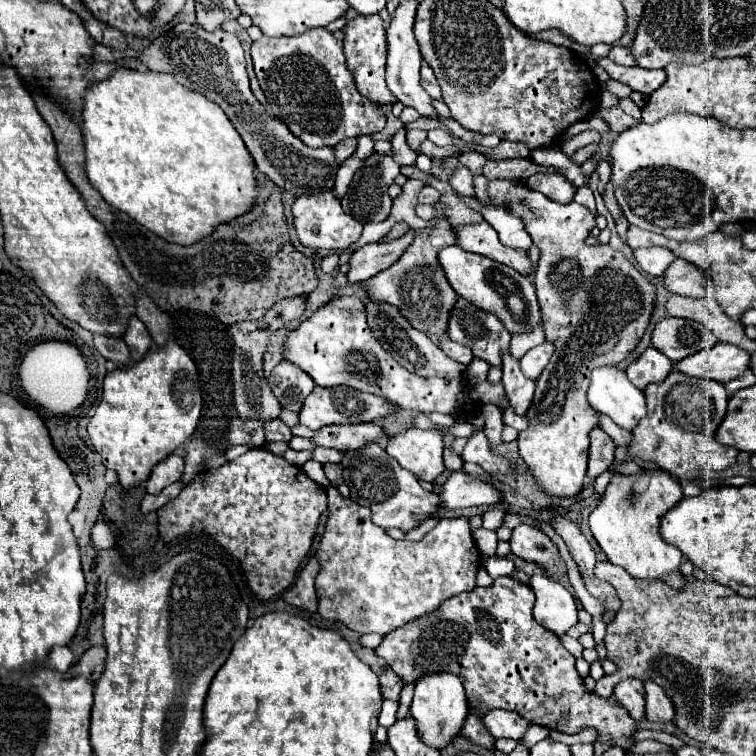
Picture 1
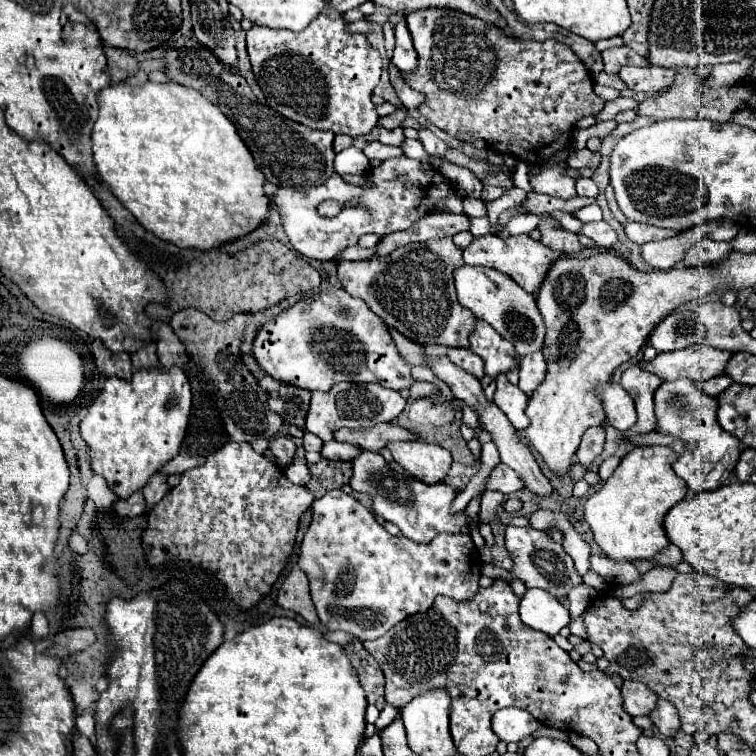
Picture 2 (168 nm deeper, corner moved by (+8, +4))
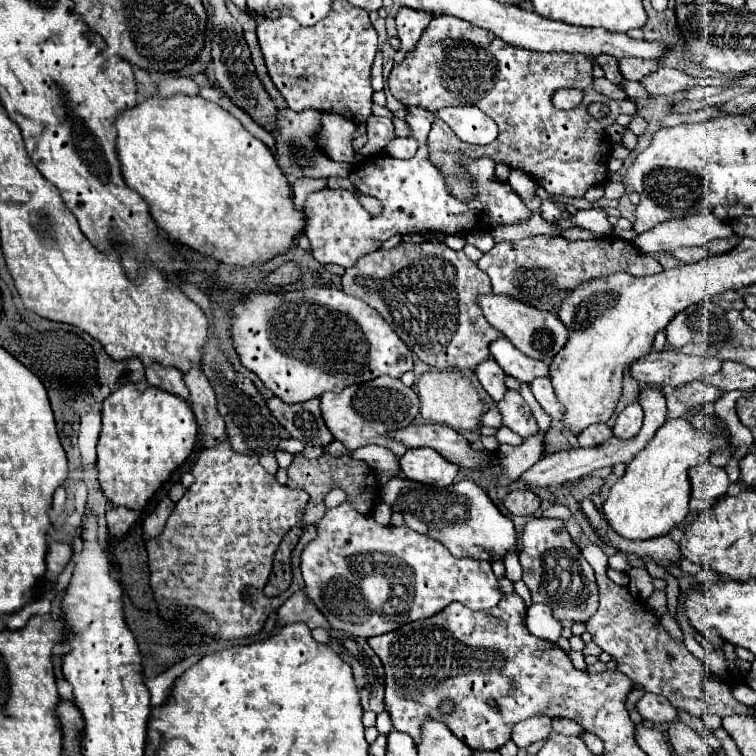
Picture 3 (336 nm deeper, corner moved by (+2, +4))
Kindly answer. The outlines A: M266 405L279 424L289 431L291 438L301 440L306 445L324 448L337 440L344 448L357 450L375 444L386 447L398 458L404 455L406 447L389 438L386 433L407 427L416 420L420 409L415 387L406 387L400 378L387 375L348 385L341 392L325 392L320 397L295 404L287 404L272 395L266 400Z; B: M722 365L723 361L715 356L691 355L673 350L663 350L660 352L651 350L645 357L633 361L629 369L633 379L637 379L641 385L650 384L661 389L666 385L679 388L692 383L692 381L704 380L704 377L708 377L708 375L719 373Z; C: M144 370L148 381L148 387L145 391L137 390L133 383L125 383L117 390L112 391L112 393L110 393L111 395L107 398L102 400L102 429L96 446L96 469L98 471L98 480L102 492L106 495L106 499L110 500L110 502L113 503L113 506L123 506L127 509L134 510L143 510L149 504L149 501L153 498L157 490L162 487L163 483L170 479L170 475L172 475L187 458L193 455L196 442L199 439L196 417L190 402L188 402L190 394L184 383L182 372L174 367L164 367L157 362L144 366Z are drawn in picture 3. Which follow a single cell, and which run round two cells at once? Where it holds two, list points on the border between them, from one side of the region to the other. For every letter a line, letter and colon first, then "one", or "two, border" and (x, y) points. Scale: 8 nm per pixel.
A: two, border (320, 397), (320, 415), (334, 439)
B: one
C: two, border (148, 386), (153, 385), (162, 388), (187, 400)

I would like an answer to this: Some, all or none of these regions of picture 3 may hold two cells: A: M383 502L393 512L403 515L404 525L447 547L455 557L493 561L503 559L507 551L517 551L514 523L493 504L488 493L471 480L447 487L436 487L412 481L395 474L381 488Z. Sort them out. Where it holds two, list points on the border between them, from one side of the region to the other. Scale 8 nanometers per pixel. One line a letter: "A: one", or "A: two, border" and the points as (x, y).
A: one

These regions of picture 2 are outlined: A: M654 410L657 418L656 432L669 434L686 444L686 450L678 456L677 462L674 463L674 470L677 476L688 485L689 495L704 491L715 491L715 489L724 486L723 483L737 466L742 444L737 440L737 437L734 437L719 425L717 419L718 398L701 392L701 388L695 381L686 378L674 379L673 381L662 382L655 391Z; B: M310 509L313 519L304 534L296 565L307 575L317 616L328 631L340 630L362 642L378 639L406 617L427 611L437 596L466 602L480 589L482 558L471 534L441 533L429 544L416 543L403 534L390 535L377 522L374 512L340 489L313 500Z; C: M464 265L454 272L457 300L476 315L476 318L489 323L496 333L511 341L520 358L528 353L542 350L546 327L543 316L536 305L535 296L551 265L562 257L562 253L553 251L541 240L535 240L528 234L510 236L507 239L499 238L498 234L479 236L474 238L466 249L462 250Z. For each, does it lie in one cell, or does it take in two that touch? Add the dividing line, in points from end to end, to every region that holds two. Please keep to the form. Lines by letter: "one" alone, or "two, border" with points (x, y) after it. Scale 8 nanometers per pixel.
A: one
B: one
C: two, border (464, 264), (494, 268), (510, 276), (522, 288), (534, 296)

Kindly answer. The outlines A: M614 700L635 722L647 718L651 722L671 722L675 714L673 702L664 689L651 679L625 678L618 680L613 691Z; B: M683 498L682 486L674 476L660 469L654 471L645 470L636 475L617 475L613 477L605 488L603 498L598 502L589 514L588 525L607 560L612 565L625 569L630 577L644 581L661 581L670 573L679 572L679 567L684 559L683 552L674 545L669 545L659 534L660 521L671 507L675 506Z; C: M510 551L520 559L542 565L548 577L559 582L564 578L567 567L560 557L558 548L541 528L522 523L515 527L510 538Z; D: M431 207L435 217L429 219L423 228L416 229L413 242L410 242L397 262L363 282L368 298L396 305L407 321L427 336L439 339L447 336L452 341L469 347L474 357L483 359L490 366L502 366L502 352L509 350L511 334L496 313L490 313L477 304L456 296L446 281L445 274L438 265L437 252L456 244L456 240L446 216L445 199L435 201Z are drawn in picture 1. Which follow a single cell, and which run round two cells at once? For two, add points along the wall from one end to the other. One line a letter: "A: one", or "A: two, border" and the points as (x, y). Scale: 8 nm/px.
A: two, border (642, 680), (644, 713), (646, 717)
B: one
C: one
D: two, border (457, 296), (445, 321), (446, 335)

